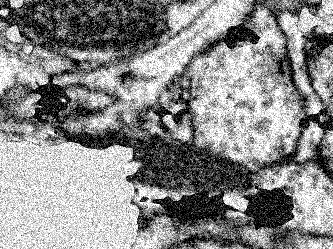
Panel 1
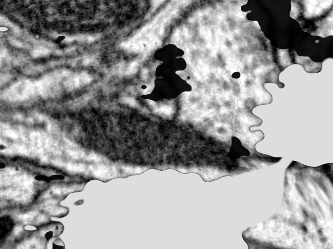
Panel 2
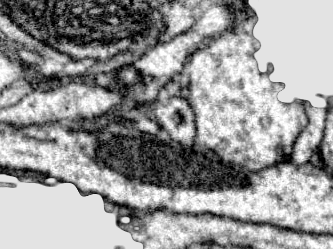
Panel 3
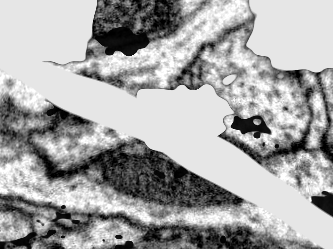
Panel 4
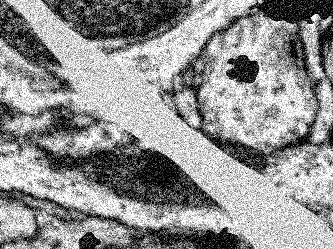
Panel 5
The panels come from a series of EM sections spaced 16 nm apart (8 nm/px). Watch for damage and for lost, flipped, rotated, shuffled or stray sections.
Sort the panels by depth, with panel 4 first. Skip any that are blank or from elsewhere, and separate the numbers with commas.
4, 5, 1, 2, 3

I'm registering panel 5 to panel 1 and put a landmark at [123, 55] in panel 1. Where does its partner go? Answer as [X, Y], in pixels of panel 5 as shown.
[134, 41]

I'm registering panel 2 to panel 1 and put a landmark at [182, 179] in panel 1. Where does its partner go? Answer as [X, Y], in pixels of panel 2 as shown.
[161, 153]

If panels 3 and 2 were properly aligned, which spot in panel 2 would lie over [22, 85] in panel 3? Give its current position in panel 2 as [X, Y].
[9, 69]

